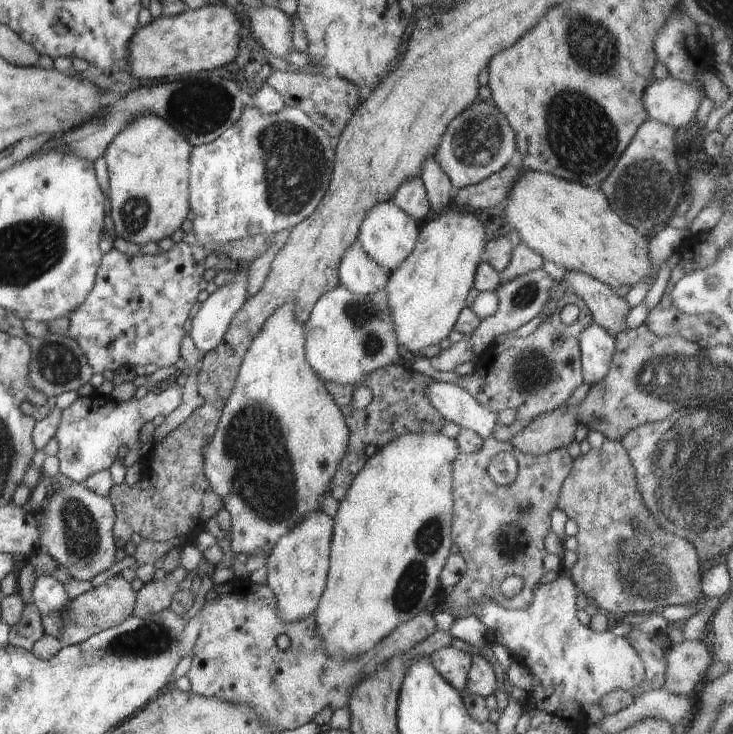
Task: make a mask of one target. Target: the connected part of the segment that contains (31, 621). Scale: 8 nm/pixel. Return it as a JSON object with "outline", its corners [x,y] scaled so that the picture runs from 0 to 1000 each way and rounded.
{"outline":[[[46,822],[33,826],[27,847],[14,853],[11,875],[14,880],[31,883],[38,888],[45,884],[46,876],[61,865],[55,832]]]}

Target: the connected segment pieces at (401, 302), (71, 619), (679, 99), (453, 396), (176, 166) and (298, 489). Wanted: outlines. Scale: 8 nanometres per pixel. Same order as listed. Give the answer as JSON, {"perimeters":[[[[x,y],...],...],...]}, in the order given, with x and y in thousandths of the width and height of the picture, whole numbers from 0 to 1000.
{"perimeters":[[[[607,283],[587,293],[573,311],[562,346],[535,369],[525,390],[542,469],[550,478],[568,481],[614,458],[629,422],[636,418],[649,366],[659,353],[662,315],[647,289],[626,283],[618,289]]],[[[166,782],[147,787],[142,796],[128,800],[119,807],[95,815],[90,828],[79,834],[85,846],[82,872],[87,879],[105,879],[117,873],[130,862],[166,850],[176,839],[181,838],[186,826],[186,808],[180,796],[175,796]]],[[[920,106],[892,110],[876,128],[884,161],[921,176],[939,173],[962,134],[959,123]]],[[[591,516],[589,523],[583,523],[581,540],[607,572],[649,589],[659,599],[674,591],[678,564],[655,553],[633,527]]],[[[216,155],[180,161],[142,207],[149,234],[147,267],[161,324],[199,332],[235,322],[259,290],[258,232],[262,199]]],[[[393,409],[393,411],[387,411],[385,417],[379,417],[374,422],[371,431],[355,447],[352,458],[344,463],[341,474],[336,477],[319,529],[300,567],[292,597],[276,613],[278,616],[278,646],[291,669],[306,684],[306,692],[311,695],[315,703],[314,747],[317,747],[319,755],[336,755],[337,759],[352,757],[352,755],[367,756],[368,749],[379,741],[379,736],[387,728],[393,728],[401,717],[407,717],[423,698],[434,698],[437,695],[437,678],[445,673],[447,659],[450,659],[450,651],[458,646],[461,632],[464,632],[464,627],[472,619],[476,589],[472,575],[469,575],[469,567],[467,567],[456,544],[447,537],[443,519],[423,501],[423,496],[420,496],[417,488],[416,474],[415,439],[407,439],[404,436],[404,431],[401,431],[401,411]]]]}

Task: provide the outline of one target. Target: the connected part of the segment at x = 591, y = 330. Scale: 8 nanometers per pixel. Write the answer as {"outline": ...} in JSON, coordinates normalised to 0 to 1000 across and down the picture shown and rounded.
{"outline":[[[808,439],[789,460],[793,480],[795,520],[805,527],[827,510],[839,480],[839,459]]]}

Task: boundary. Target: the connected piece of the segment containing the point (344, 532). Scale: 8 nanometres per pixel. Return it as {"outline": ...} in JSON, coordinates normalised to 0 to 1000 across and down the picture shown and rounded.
{"outline":[[[604,590],[551,591],[516,612],[480,654],[454,706],[445,801],[428,834],[442,886],[464,899],[510,883],[540,853],[580,834],[587,815],[603,805],[600,782],[614,755],[619,670],[617,653],[622,598]]]}

